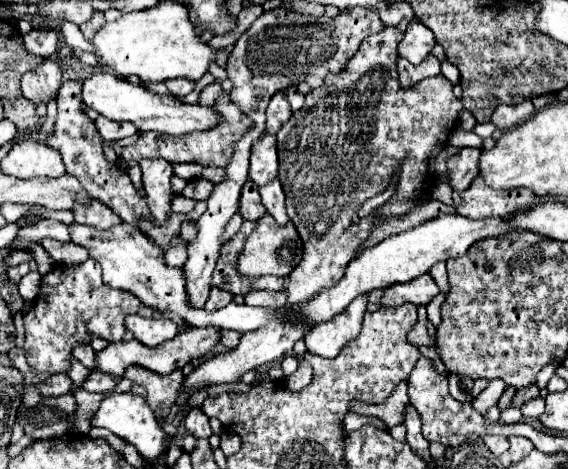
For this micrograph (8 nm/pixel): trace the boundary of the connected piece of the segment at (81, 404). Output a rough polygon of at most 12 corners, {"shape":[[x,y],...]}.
{"shape":[[80,390],[74,433],[88,435],[92,418],[106,394]]}

